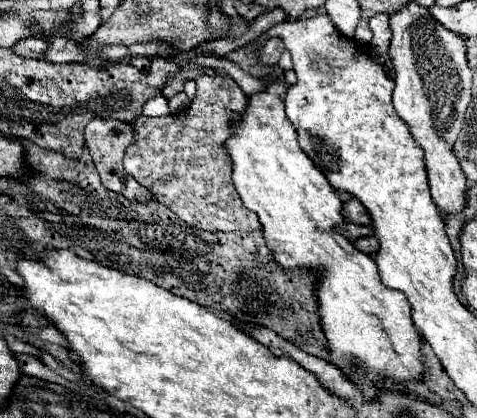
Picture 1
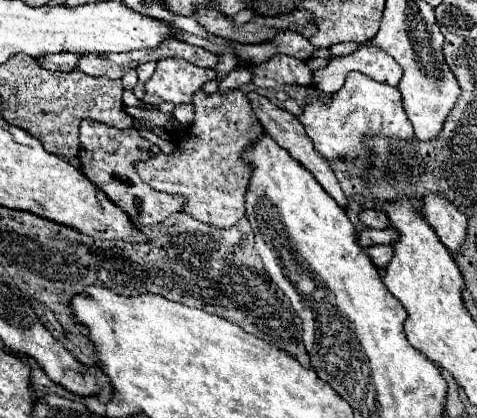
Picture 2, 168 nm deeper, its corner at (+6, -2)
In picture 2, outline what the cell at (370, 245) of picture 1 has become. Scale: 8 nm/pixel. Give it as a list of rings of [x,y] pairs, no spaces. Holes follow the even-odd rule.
[[[370,246],[366,250],[366,254],[372,258],[372,262],[378,266],[378,268],[386,268],[386,264],[390,262],[392,258],[392,246]]]

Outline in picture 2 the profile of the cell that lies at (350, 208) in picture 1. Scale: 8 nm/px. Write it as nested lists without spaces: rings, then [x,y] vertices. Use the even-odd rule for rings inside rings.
[[[362,210],[360,212],[360,222],[368,228],[388,228],[388,218],[384,216],[382,210]]]

